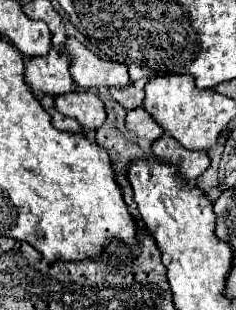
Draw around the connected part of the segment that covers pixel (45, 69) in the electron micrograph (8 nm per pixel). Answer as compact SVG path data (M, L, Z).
M57 44L55 50L51 50L49 54L45 56L33 56L27 66L25 66L25 82L31 90L35 92L47 92L51 96L57 96L57 94L65 94L65 92L71 92L73 90L73 78L69 74L69 66L71 66L71 60L73 56L67 52L65 44Z

